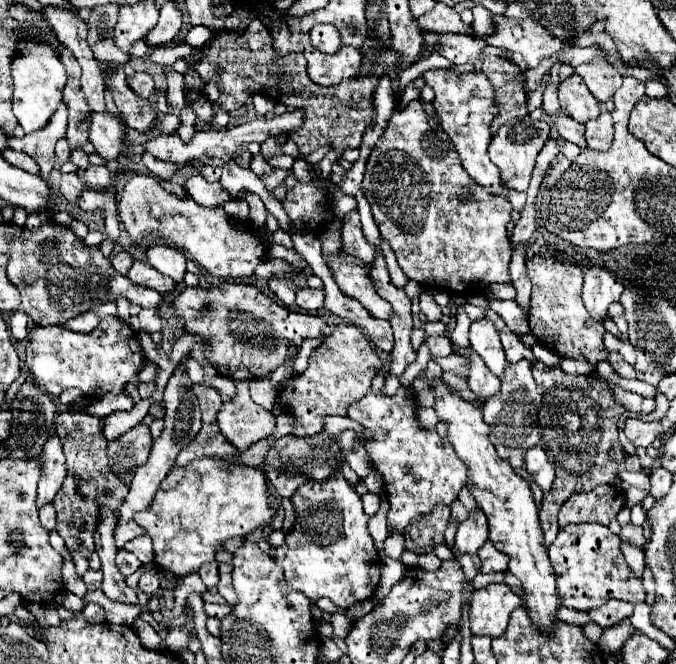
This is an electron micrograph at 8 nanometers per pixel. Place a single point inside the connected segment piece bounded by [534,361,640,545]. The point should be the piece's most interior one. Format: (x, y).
(577, 416)

